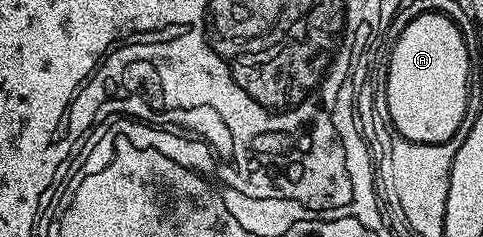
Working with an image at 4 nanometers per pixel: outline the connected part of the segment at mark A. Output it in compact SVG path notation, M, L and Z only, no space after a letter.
M419 18L403 34L403 42L395 50L395 66L391 66L391 114L395 114L399 130L411 138L423 138L423 142L447 138L463 114L463 78L467 78L467 58L463 58L463 42L459 42L455 26L443 18Z

